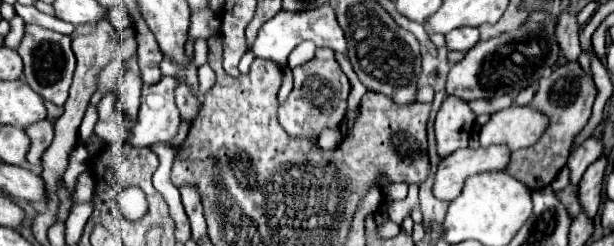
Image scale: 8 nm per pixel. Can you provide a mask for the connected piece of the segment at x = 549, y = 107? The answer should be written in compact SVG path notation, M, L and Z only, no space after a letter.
M562 64L548 78L540 78L538 92L530 104L534 106L534 110L538 110L548 118L548 128L532 148L512 152L504 172L512 174L532 192L552 184L556 174L566 166L574 138L580 134L580 130L586 126L590 118L594 98L596 98L596 86L584 74L580 64Z

